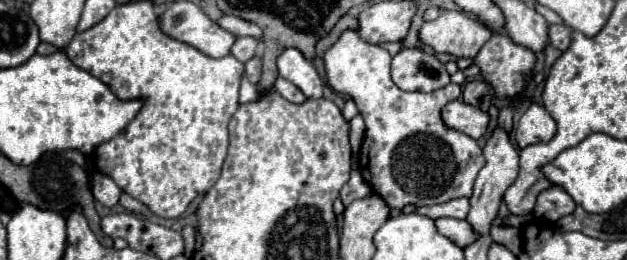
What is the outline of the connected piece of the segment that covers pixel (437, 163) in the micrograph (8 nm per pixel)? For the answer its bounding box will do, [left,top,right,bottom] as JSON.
[324,31,484,209]

